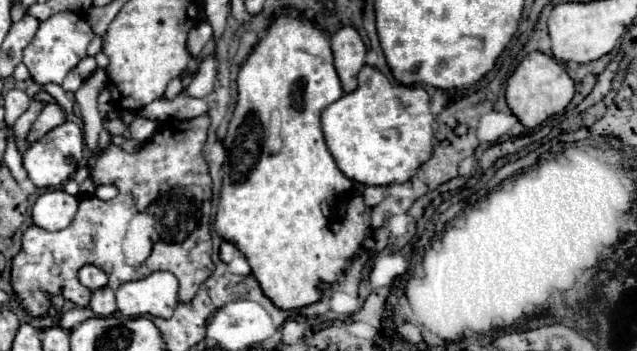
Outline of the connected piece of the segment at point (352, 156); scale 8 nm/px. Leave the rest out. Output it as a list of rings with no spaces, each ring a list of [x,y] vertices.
[[[373,66],[361,68],[357,90],[343,94],[339,100],[329,104],[321,114],[321,128],[325,134],[325,142],[337,166],[347,178],[365,186],[399,184],[415,176],[421,164],[425,164],[433,154],[433,138],[435,138],[433,124],[435,116],[431,114],[429,108],[429,94],[421,86],[393,84]]]

